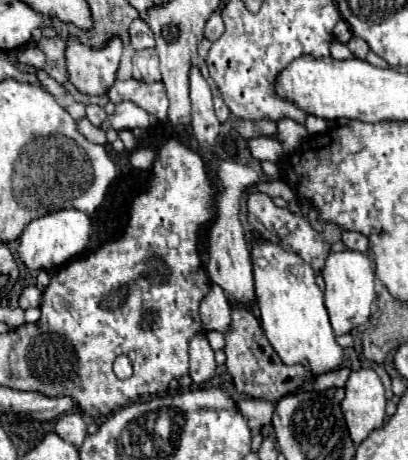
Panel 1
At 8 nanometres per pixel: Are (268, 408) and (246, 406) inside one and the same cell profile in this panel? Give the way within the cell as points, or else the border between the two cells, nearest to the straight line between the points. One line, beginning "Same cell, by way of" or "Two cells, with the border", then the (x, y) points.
Same cell, by way of (257, 412)

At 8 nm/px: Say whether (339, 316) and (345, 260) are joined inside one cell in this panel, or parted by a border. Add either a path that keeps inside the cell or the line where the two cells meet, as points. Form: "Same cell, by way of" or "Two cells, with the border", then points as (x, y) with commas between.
Same cell, by way of (341, 284)

